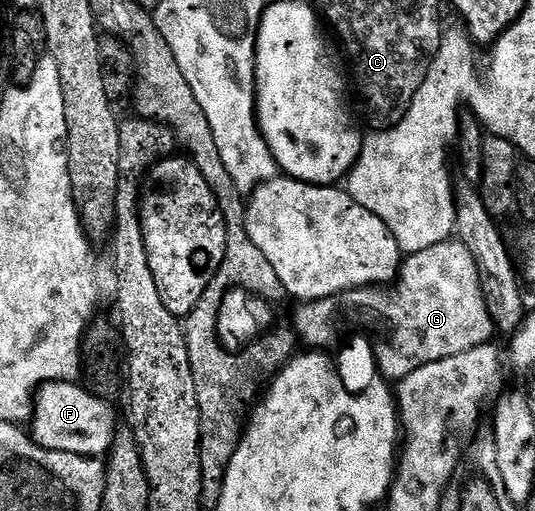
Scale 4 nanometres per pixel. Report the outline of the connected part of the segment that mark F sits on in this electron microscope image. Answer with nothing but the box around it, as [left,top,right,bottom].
[31,381,119,456]

